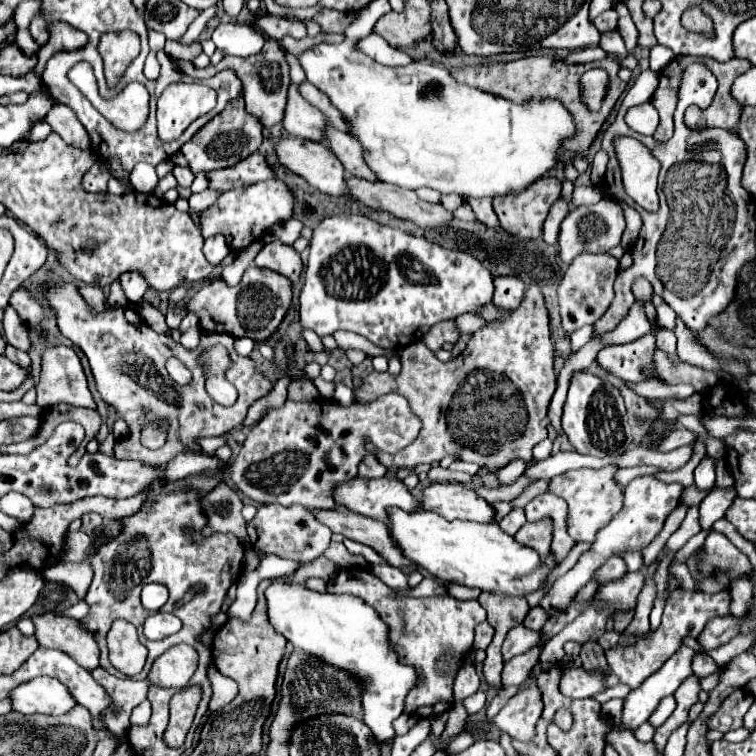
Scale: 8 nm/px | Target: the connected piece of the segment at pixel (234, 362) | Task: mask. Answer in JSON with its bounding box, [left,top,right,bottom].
[43,276,271,464]

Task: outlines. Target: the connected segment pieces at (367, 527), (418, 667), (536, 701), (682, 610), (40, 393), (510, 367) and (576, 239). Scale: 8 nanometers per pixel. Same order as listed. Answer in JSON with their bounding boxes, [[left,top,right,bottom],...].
[[311,508,415,568],[327,566,487,720],[463,672,543,740],[605,588,731,688],[35,346,97,410],[353,286,557,472],[557,200,625,264]]

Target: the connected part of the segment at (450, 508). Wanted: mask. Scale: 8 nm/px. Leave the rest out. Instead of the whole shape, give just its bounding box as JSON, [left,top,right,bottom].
[419,482,493,522]

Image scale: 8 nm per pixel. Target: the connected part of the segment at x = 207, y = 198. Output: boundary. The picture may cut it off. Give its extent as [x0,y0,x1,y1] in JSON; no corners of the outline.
[189,190,219,212]

